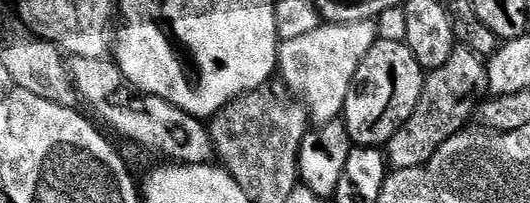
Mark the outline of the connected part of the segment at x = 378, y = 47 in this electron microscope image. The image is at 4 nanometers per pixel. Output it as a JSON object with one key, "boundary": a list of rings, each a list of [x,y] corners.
{"boundary":[[[376,40],[375,46],[365,55],[357,75],[353,79],[347,98],[341,103],[342,116],[345,118],[352,142],[359,143],[362,137],[371,137],[379,128],[392,131],[403,125],[413,114],[417,101],[421,97],[424,69],[413,51],[402,40]]]}

